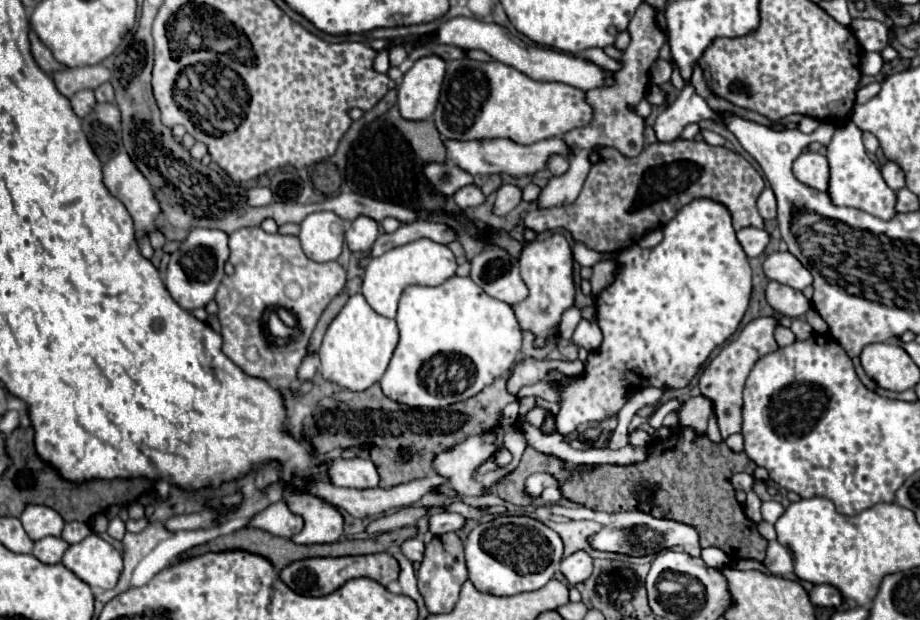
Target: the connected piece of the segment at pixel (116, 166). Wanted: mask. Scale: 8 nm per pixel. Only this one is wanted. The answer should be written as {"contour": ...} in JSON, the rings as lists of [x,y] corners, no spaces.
{"contour":[[[119,152],[103,166],[103,184],[117,200],[123,202],[131,214],[137,240],[147,236],[161,208],[149,180],[141,176],[139,168],[133,164],[127,152]]]}

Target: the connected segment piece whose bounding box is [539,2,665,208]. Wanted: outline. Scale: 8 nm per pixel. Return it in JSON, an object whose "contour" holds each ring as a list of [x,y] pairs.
{"contour":[[[643,2],[629,22],[629,34],[631,34],[631,44],[625,48],[623,56],[619,58],[621,70],[613,72],[613,84],[587,90],[587,104],[593,108],[593,120],[589,124],[585,124],[583,128],[575,128],[575,130],[565,132],[565,136],[561,138],[569,148],[569,170],[563,176],[553,176],[549,180],[549,184],[543,188],[543,192],[539,196],[541,208],[571,204],[579,196],[585,176],[589,174],[589,168],[591,168],[589,156],[593,152],[597,152],[605,146],[611,146],[629,158],[641,154],[645,118],[631,112],[629,106],[635,106],[645,98],[645,92],[651,84],[649,68],[657,60],[659,50],[665,44],[665,32],[661,32],[661,28],[657,24],[657,8]]]}

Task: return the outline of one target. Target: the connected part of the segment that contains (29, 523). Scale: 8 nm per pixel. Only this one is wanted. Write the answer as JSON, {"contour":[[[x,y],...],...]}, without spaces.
{"contour":[[[31,504],[21,514],[21,524],[31,540],[41,540],[45,536],[61,536],[65,522],[53,508]]]}

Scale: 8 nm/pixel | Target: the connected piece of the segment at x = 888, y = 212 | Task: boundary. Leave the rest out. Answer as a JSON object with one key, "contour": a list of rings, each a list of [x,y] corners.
{"contour":[[[849,122],[847,126],[839,126],[835,130],[833,140],[827,146],[827,160],[829,160],[829,168],[831,168],[829,196],[831,196],[833,204],[857,208],[857,210],[869,212],[873,216],[879,216],[883,220],[889,220],[895,216],[895,192],[885,184],[881,170],[867,156],[863,142],[861,142],[861,130],[853,122]]]}

